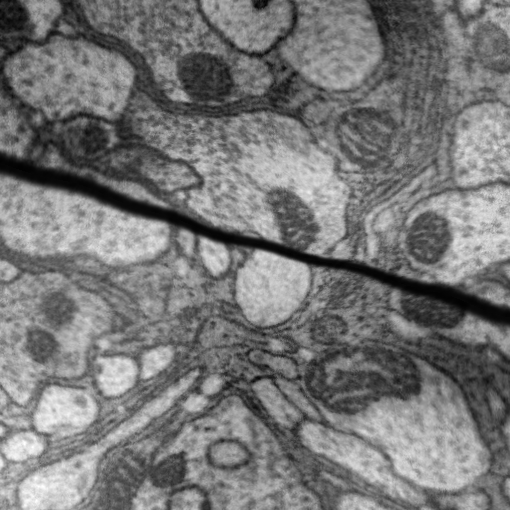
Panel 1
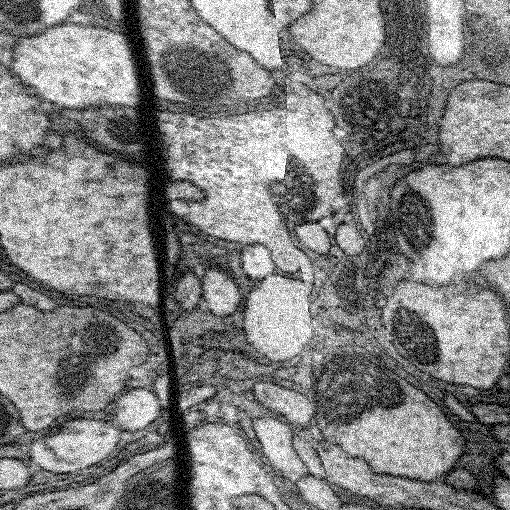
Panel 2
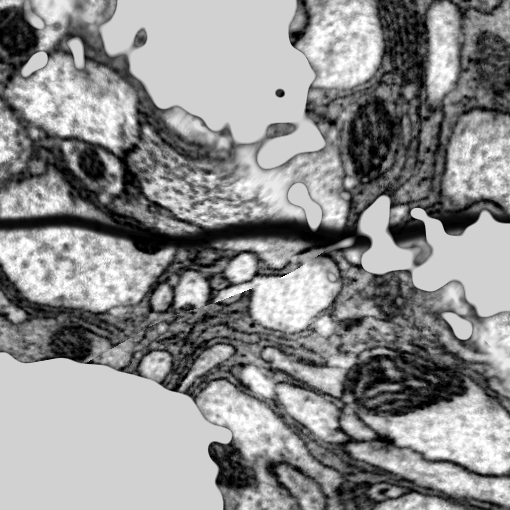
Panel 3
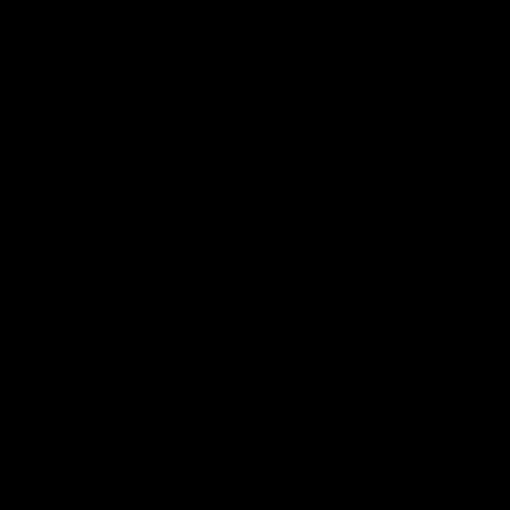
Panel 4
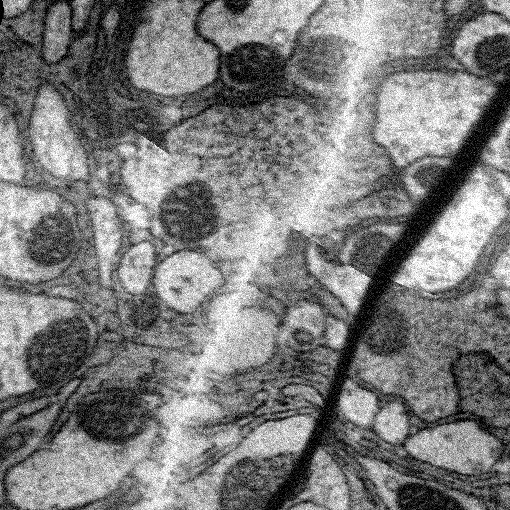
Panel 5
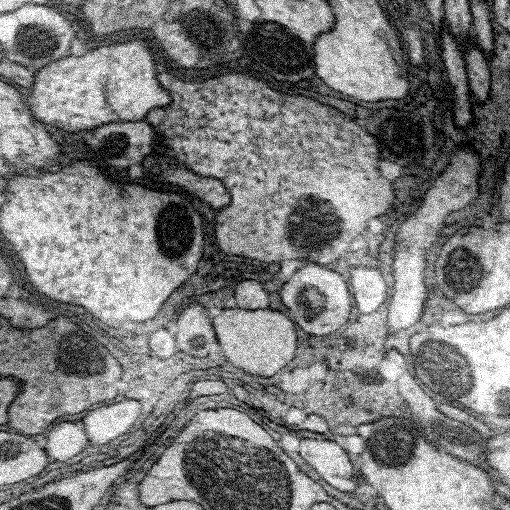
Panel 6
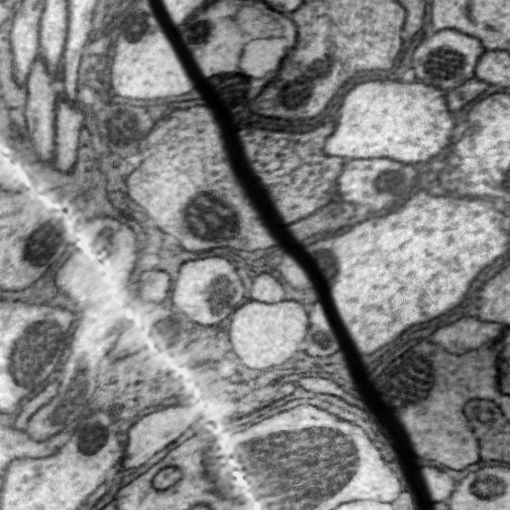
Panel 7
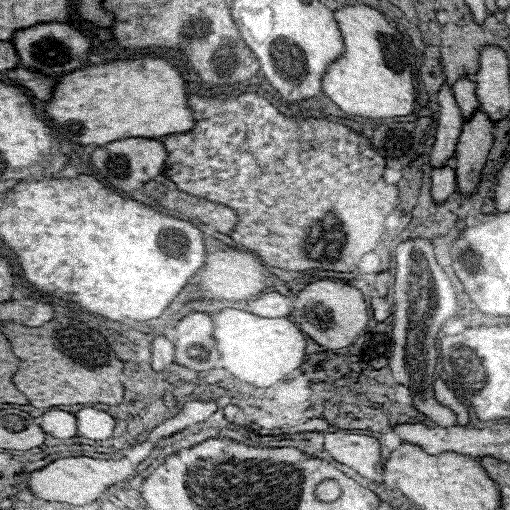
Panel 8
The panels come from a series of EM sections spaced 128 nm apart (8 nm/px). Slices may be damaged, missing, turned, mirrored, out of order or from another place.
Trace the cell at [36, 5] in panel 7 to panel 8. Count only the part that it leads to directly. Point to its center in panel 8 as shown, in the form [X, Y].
[495, 93]

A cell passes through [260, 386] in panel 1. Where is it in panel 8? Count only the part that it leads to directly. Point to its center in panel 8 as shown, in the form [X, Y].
[362, 452]

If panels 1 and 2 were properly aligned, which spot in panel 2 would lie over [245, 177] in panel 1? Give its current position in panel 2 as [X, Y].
[242, 173]

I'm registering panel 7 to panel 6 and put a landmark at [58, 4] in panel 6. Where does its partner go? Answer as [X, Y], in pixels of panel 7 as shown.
[428, 24]

